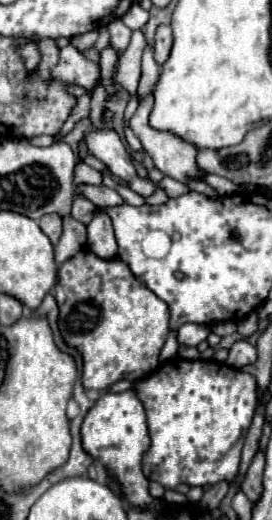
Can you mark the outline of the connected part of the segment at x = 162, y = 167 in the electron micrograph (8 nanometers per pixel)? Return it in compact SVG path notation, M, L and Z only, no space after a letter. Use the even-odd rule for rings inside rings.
M151 91L149 95L145 95L145 97L139 101L137 111L135 111L133 117L129 119L131 131L139 137L139 141L143 143L143 149L145 149L145 151L149 153L149 157L153 159L155 167L157 167L159 171L163 171L167 177L173 177L173 179L177 179L177 181L181 181L181 183L187 183L189 177L197 179L197 177L201 175L201 169L195 165L197 147L191 145L191 143L187 143L187 141L183 141L181 137L177 137L177 135L171 133L171 131L153 129L153 127L149 125L149 113L151 113L151 109L153 109L153 91Z

